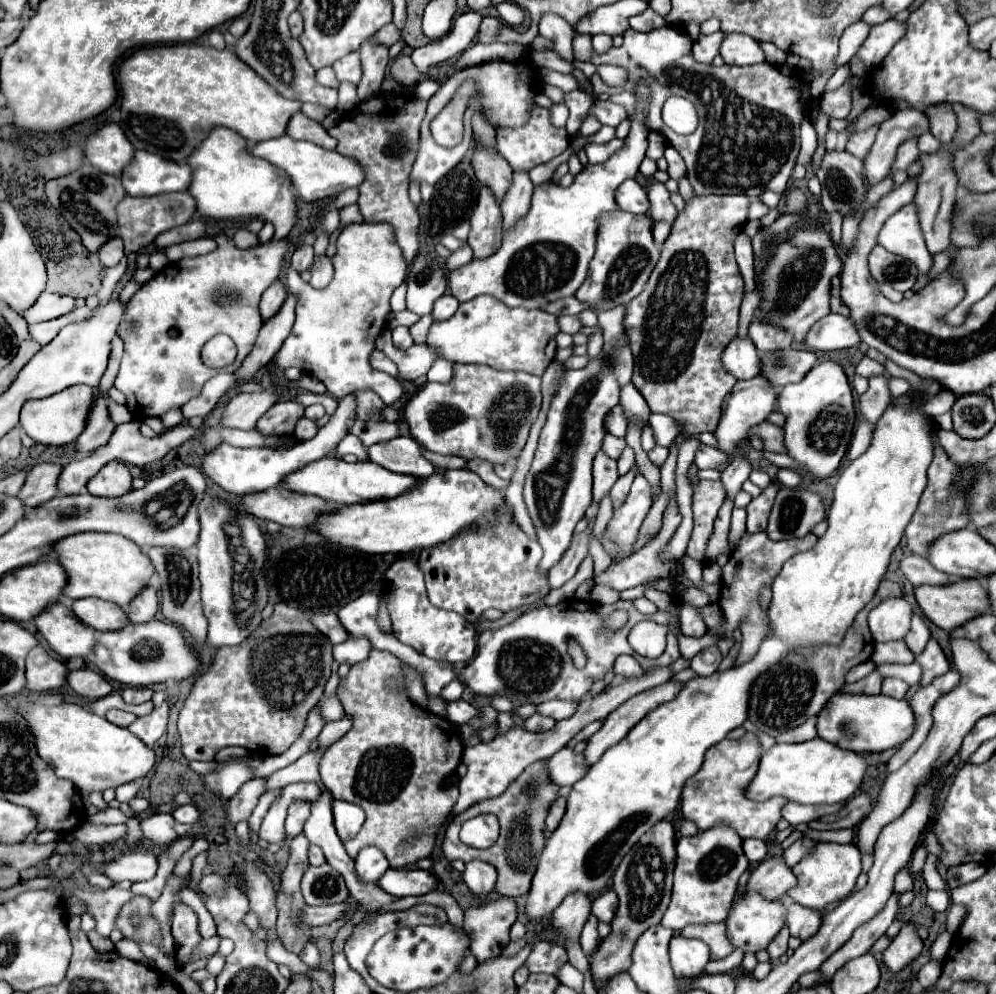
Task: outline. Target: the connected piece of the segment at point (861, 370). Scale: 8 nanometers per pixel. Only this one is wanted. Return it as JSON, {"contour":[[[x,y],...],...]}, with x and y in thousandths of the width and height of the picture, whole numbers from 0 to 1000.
{"contour":[[[866,359],[864,365],[860,367],[860,375],[866,379],[877,379],[877,377],[889,377],[889,369],[883,363],[877,363],[872,359]]]}

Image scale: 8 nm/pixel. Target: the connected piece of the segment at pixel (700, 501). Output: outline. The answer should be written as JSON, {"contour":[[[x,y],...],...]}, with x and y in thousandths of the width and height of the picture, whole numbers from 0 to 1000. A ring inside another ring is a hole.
{"contour":[[[692,478],[696,488],[696,518],[698,518],[698,532],[694,544],[690,548],[690,558],[696,562],[708,562],[708,550],[716,536],[716,524],[720,520],[722,510],[728,504],[728,490],[724,484],[702,484]]]}

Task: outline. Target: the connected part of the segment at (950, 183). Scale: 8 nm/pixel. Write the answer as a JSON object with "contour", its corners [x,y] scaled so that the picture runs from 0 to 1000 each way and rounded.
{"contour":[[[943,152],[937,156],[923,156],[923,164],[927,168],[923,176],[923,188],[917,204],[921,206],[923,212],[923,222],[925,222],[925,232],[931,244],[933,255],[945,255],[955,248],[953,236],[955,236],[955,218],[959,210],[959,198],[961,198],[961,176],[957,174],[957,166],[953,166],[953,158],[957,158],[957,152]]]}

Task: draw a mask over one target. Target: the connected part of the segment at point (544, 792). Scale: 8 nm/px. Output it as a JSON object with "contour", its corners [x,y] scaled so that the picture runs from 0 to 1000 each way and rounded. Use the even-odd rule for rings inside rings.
{"contour":[[[539,766],[537,770],[531,770],[523,778],[523,782],[517,784],[511,790],[511,794],[505,800],[501,800],[497,804],[483,806],[483,808],[471,812],[471,816],[465,816],[463,820],[459,820],[451,828],[451,832],[447,836],[447,842],[445,842],[445,848],[443,848],[443,856],[445,856],[447,864],[449,866],[463,864],[467,868],[471,868],[475,864],[489,866],[501,878],[501,884],[499,884],[499,890],[497,890],[497,896],[501,900],[507,900],[507,902],[529,900],[531,892],[533,892],[533,884],[535,884],[539,868],[541,868],[541,862],[543,862],[543,856],[547,852],[547,822],[549,822],[551,810],[557,806],[559,794],[561,792],[555,790],[551,786],[551,782],[547,780],[547,766]],[[487,818],[493,818],[501,824],[503,840],[501,840],[499,848],[491,854],[477,854],[477,852],[471,852],[471,850],[463,848],[461,846],[461,834],[463,834],[465,826],[469,826],[471,822],[487,820]]]}

